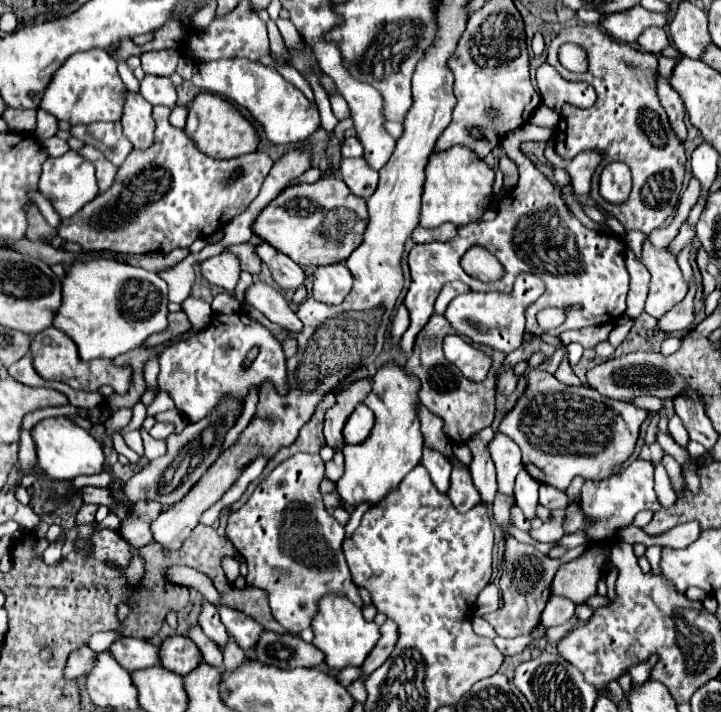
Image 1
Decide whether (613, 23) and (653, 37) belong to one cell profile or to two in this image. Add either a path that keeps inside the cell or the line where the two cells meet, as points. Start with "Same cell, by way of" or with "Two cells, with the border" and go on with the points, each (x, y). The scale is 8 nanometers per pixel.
Two cells, with the border (637, 43), (639, 36), (647, 28), (650, 28), (651, 26), (663, 27)

